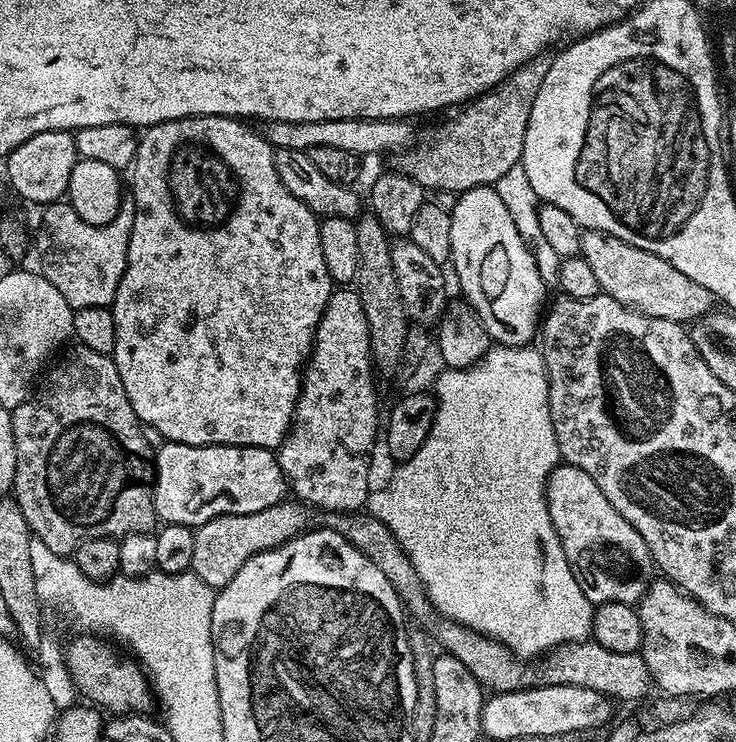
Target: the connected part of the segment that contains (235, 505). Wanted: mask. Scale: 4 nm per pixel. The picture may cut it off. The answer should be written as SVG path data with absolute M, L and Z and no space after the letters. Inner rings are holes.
M165 442L163 446L155 449L155 468L156 484L153 483L151 489L157 521L164 524L184 524L193 530L199 528L201 524L226 514L258 514L258 510L266 510L266 506L279 504L289 491L288 481L277 453L271 448Z

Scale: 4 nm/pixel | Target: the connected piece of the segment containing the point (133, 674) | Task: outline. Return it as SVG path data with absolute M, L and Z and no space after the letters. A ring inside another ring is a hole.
M80 638L84 640L76 640L72 645L63 649L64 664L68 668L68 673L72 679L72 684L76 688L77 693L89 705L99 706L108 714L148 714L154 708L154 693L148 675L144 669L136 663L135 659L127 658L123 660L118 653L112 648L107 648L107 643L101 642L96 638Z

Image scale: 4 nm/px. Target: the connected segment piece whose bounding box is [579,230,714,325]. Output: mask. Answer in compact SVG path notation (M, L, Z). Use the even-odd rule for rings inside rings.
M602 230L581 231L579 256L590 265L598 278L601 293L635 312L687 325L699 316L713 311L714 297L710 290L706 290L706 286L698 286L694 278L686 278L686 274L682 274L682 270L675 266L670 266L666 258L658 258L658 254L642 250L642 246L630 246L630 242L614 238L614 234L606 234Z

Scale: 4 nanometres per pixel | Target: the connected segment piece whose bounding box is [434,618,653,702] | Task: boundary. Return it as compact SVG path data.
M440 618L437 621L436 636L434 632L435 643L439 647L441 644L444 647L441 649L447 655L458 658L458 662L462 662L462 666L466 666L466 670L470 670L470 674L478 678L480 685L493 693L517 692L523 688L535 688L539 684L573 684L586 686L586 690L598 690L604 696L619 702L619 700L640 700L647 694L648 688L653 687L652 675L639 652L614 654L614 650L606 650L606 646L598 646L591 638L569 640L547 653L539 661L541 664L535 668L532 665L535 663L516 656L505 644L491 640L481 632L455 624L453 620Z

